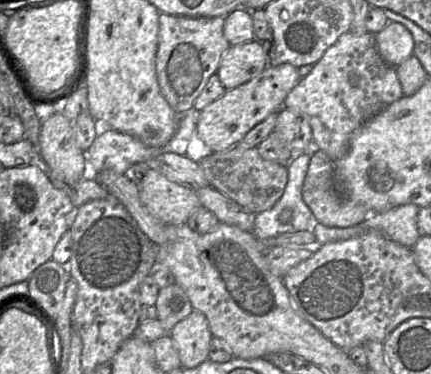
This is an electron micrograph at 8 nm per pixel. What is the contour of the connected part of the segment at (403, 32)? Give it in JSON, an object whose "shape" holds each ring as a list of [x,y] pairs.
{"shape":[[[389,21],[374,36],[376,47],[381,57],[395,67],[413,54],[413,36],[404,25],[398,22]]]}

